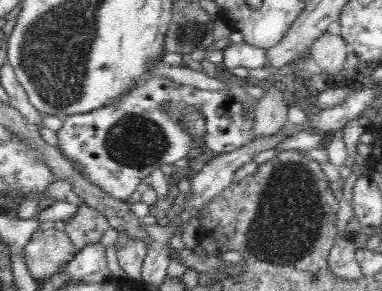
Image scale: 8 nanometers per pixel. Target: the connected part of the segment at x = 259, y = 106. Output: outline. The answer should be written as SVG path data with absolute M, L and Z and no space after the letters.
M279 83L264 90L263 96L254 105L254 136L271 137L278 134L288 122L288 106L284 90Z

